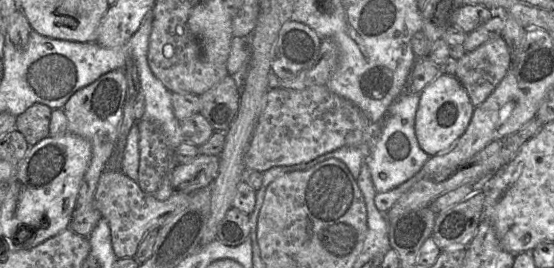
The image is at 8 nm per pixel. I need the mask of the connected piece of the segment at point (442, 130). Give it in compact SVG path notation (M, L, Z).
M439 74L420 93L415 116L415 135L420 148L429 156L447 151L465 132L474 108L465 88L455 76Z

